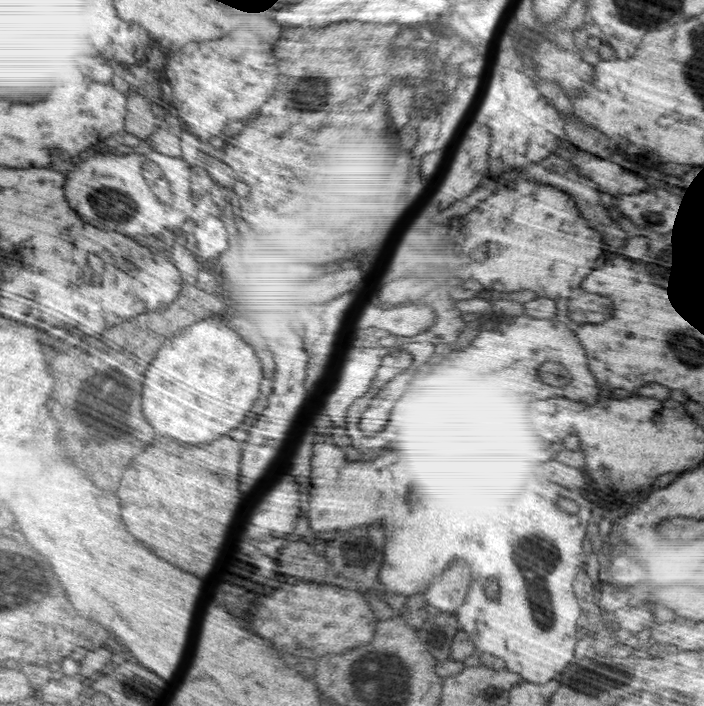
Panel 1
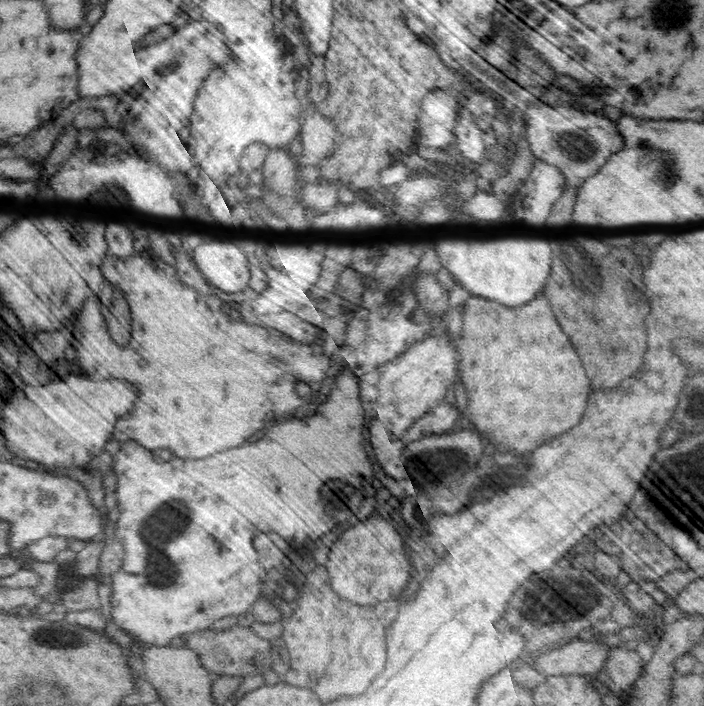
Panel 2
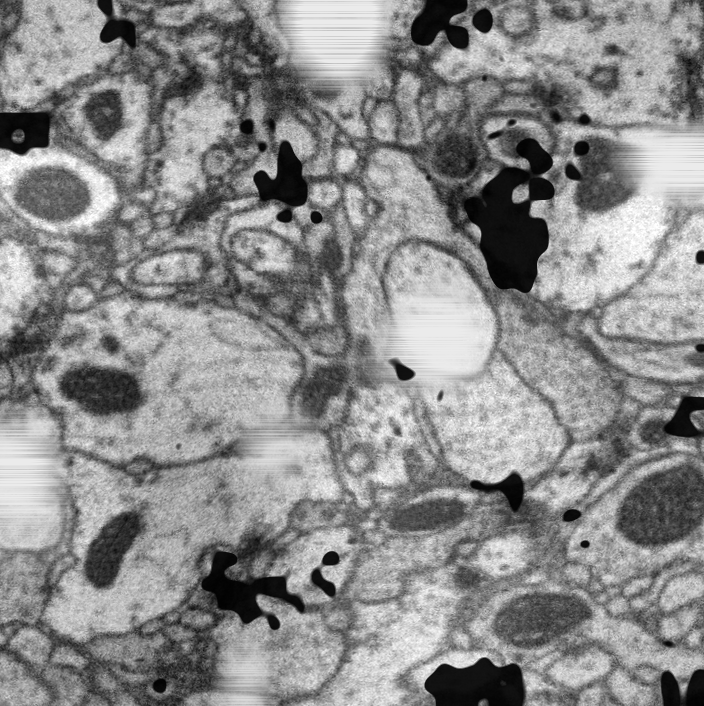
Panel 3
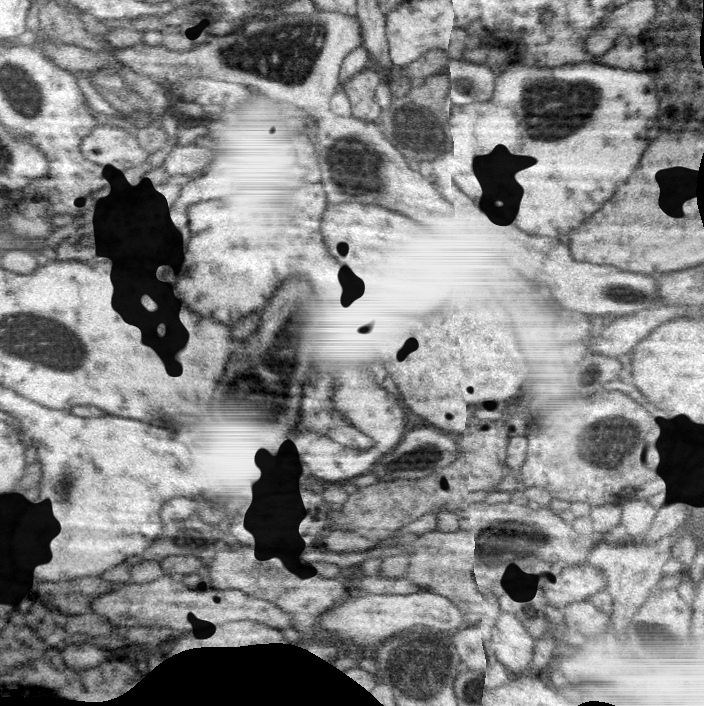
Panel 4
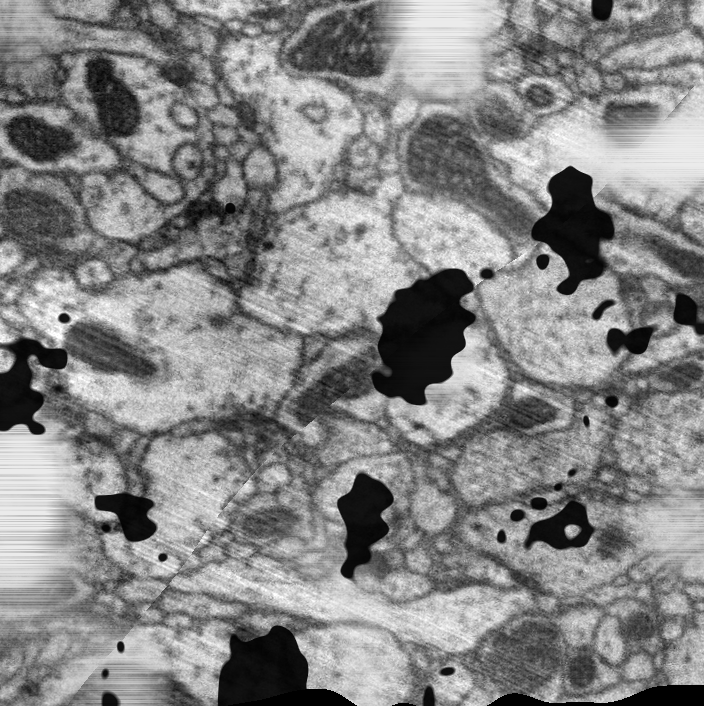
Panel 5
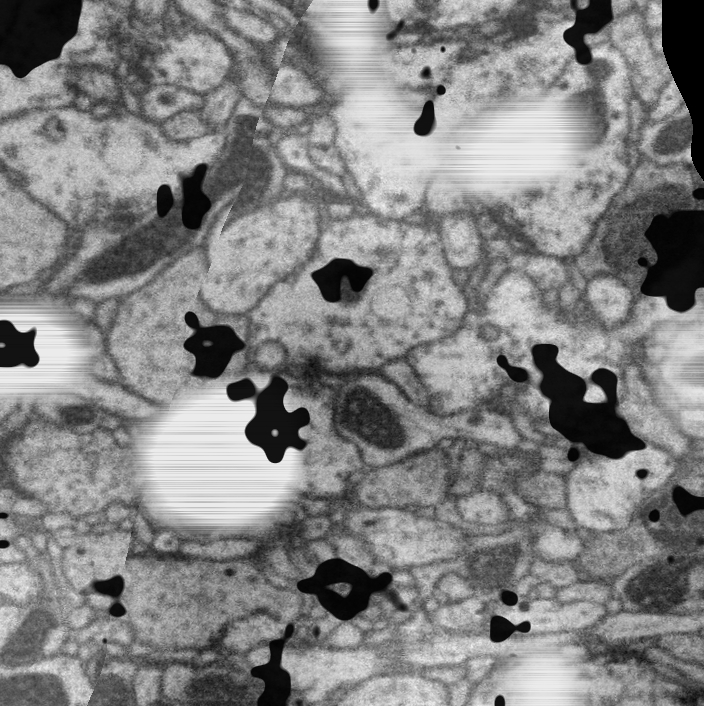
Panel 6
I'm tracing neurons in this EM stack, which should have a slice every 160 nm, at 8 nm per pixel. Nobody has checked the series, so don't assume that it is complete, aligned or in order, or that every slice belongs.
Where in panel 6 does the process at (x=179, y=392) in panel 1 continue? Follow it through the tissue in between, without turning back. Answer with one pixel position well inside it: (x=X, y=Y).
(x=244, y=258)

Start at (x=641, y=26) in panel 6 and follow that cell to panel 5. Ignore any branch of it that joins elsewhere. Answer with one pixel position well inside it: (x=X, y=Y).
(x=38, y=80)

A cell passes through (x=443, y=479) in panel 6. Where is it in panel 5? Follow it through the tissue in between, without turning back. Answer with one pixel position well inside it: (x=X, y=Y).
(x=349, y=439)

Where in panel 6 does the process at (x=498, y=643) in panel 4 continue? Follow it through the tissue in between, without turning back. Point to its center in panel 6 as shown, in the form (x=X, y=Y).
(x=146, y=682)

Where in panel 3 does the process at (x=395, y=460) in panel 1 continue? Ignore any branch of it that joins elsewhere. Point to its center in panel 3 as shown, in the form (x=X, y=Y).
(x=142, y=540)

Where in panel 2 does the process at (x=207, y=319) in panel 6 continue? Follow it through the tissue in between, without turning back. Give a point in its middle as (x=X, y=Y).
(x=525, y=381)

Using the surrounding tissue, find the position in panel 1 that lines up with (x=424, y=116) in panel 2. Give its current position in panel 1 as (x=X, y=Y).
(x=256, y=206)

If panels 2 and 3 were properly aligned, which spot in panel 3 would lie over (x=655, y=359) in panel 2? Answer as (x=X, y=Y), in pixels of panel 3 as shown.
(x=621, y=397)

